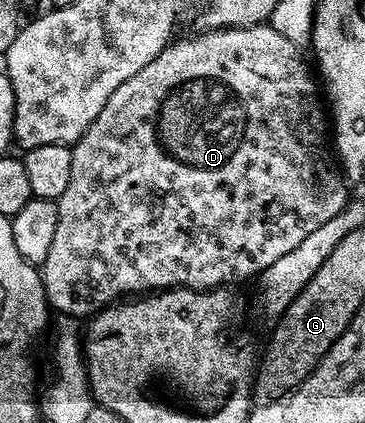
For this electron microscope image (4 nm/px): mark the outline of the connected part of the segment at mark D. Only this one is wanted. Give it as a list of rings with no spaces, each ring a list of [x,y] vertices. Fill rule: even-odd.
[[[268,23],[253,25],[250,29],[211,29],[199,34],[199,37],[186,37],[183,41],[170,43],[146,67],[121,83],[95,121],[73,143],[70,151],[72,175],[68,187],[64,187],[64,195],[57,200],[56,236],[52,238],[48,259],[40,266],[42,285],[51,310],[58,312],[59,309],[59,314],[67,317],[86,319],[131,295],[146,295],[163,289],[217,289],[233,286],[233,281],[257,278],[259,273],[272,267],[276,259],[288,255],[288,251],[312,235],[316,227],[324,227],[332,215],[346,208],[348,185],[332,160],[328,117],[318,106],[320,85],[302,58],[303,50],[284,39],[284,35]]]

